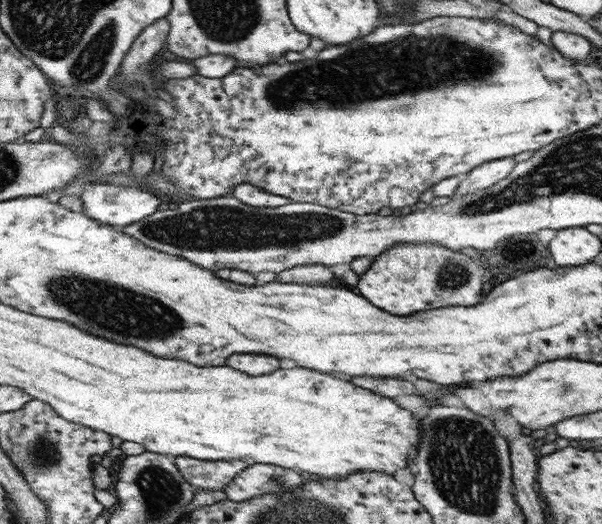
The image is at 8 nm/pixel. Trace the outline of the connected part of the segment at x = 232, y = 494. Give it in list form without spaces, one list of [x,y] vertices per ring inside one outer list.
[[[254,463],[242,470],[229,486],[223,491],[228,499],[234,502],[250,501],[251,498],[258,498],[262,494],[278,494],[282,490],[290,490],[296,486],[302,486],[304,478],[302,474],[280,468],[280,466],[266,466],[266,464]]]

